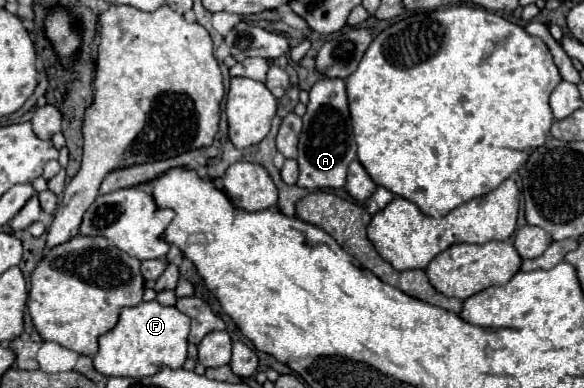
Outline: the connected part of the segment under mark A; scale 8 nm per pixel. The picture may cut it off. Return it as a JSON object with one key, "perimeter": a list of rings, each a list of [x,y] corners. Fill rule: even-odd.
{"perimeter":[[[320,78],[310,88],[310,102],[306,114],[302,116],[304,128],[298,144],[298,164],[300,178],[298,186],[308,190],[320,188],[342,188],[346,184],[346,170],[352,160],[356,160],[356,142],[350,124],[346,84],[342,78]]]}

